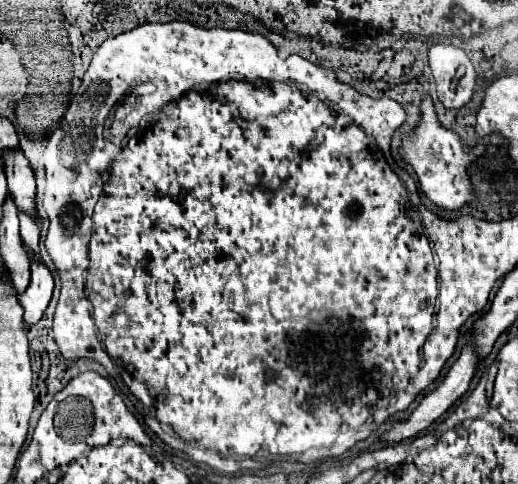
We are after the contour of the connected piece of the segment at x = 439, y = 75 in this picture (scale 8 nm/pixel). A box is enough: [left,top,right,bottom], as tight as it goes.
[429,44,477,108]

